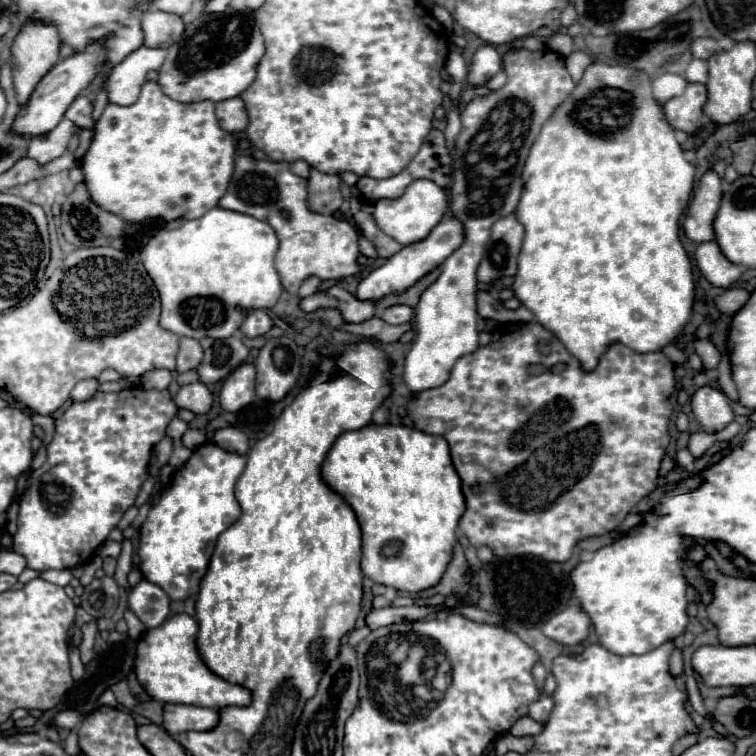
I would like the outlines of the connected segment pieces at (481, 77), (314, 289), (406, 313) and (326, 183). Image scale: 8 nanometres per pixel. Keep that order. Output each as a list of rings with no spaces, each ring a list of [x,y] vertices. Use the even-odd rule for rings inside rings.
[[[483,44],[473,56],[473,64],[469,68],[467,82],[469,82],[469,86],[475,88],[477,94],[483,94],[483,92],[489,90],[483,84],[487,84],[499,70],[501,70],[499,52],[495,50],[493,44]]]
[[[309,278],[309,280],[305,280],[305,284],[303,284],[301,290],[299,290],[299,296],[301,296],[301,298],[307,298],[307,296],[317,294],[317,292],[319,292],[319,284],[321,284],[319,278]]]
[[[393,306],[393,308],[385,310],[381,314],[381,318],[387,320],[389,324],[405,324],[405,322],[411,322],[413,308],[411,306]]]
[[[311,170],[309,176],[309,206],[323,214],[335,214],[343,202],[339,192],[339,176]]]

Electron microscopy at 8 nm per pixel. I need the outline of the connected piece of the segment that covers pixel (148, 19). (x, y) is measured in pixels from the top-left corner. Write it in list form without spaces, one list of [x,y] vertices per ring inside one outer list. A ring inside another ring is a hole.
[[[153,10],[153,12],[143,14],[141,28],[143,28],[143,36],[145,36],[145,46],[169,48],[183,34],[183,20],[177,14]]]

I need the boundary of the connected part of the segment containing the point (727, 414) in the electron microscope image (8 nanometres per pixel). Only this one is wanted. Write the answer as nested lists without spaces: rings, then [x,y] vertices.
[[[699,386],[691,398],[693,414],[701,426],[701,430],[713,434],[723,430],[729,422],[733,422],[733,410],[727,402],[727,396],[713,386]]]

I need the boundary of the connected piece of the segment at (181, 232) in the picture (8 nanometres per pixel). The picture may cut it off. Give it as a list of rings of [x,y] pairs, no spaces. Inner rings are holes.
[[[211,208],[201,218],[187,220],[175,230],[161,230],[141,250],[141,262],[147,274],[151,274],[151,280],[155,282],[161,298],[159,324],[165,330],[175,332],[177,336],[189,336],[195,340],[201,340],[205,336],[233,336],[245,312],[275,306],[277,298],[283,292],[279,272],[275,268],[277,246],[277,236],[267,222],[223,208]]]

